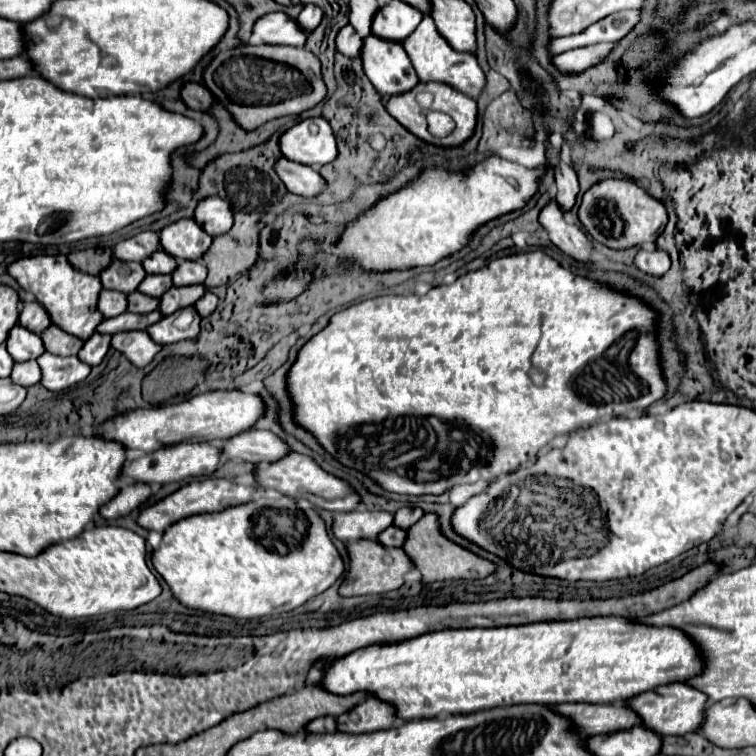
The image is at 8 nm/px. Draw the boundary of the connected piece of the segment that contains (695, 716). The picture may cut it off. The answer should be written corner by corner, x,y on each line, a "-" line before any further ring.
665,685
663,689
641,693
641,697
633,697
627,703
639,713
639,717
643,717
643,725
657,731
659,735
687,735
699,731
705,721
707,695
691,685

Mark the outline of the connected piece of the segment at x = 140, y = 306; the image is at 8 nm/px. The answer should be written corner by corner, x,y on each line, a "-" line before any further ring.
131,293
129,295
129,309
131,313
151,313
151,311
157,311
159,309
159,299
155,297
147,297
143,293

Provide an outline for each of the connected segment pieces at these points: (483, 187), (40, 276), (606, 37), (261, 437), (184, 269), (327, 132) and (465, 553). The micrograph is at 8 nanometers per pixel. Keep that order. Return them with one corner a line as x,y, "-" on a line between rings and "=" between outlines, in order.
501,157
487,159
467,171
467,175
429,169
415,179
415,183
377,201
377,205
363,213
363,217
351,225
347,237
343,237
343,245
339,245
335,253
343,253
373,271
433,265
459,251
479,225
523,207
537,191
541,173
541,169
527,169
=
37,255
37,257
23,257
15,263
9,265
9,273
17,279
17,283
33,293
37,297
37,301
47,309
47,313
51,315
51,321
61,327
63,331
81,337
83,341
87,341
97,325
103,321
103,315
97,309
97,301
99,301
99,293
103,289
101,279
87,275
79,269
75,269
65,255
=
619,11
613,13
597,23
593,23
591,27
587,27
585,31
581,31
579,35
567,35
567,37
559,37
551,41
551,53
559,55
567,49
573,47
585,47
585,45
595,45
601,41
617,41
623,35
627,35
633,25
639,21
639,11
=
251,429
247,433
241,433
239,437
227,441
227,445
223,447
223,455
227,459
241,459
255,465
279,461
287,457
287,453
291,453
287,441
283,441
271,431
261,431
261,429
=
179,261
179,269
171,275
175,285
197,285
205,283
207,279
207,267
205,263
199,261
=
323,117
303,119
283,133
281,153
301,165
327,165
337,157
337,141
=
425,513
421,517
421,521
417,521
409,529
409,535
407,535
403,549
407,551
407,555
411,555
415,569
419,569
423,573
425,583
445,581
445,579
483,579
483,577
495,573
495,569
497,569
497,565
493,561
487,561
487,559
475,555
473,551
469,551
469,549
453,543
451,539
447,539
441,533
437,513

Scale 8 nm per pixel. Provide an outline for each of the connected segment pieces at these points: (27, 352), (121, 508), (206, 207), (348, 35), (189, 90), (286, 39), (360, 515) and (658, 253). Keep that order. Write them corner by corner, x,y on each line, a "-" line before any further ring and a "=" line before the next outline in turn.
15,325
15,329
11,329
11,333
7,337
7,351
15,363
23,363
23,361
41,357
45,347
37,333
31,333
29,329
=
131,483
129,487
121,487
115,499
111,499
103,509
99,511
105,519
117,519
123,515
129,515
133,509
141,507
149,497
153,495
153,487
145,483
=
219,197
203,199
195,209
195,221
211,235
219,237
233,227
233,213
227,201
=
351,25
343,27
337,33
337,51
355,59
361,57
361,49
363,49
363,39
359,37
359,33
355,33
355,29
=
187,83
181,89
181,97
183,97
185,105
189,105
195,111
203,111
203,113
207,113
211,109
213,101
215,101
211,91
205,85
199,85
199,83
=
267,13
255,23
253,37
255,41
269,43
269,45
305,47
307,31
303,31
303,27
287,13
=
351,511
335,513
333,533
341,541
353,539
377,539
381,531
393,525
393,513
389,511
=
641,249
635,257
635,265
637,269
641,269
643,273
649,273
649,275
663,275
669,265
671,265
671,257
663,251
663,249
653,249
653,251
645,251

